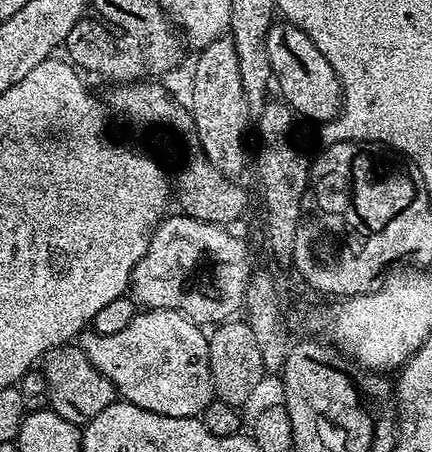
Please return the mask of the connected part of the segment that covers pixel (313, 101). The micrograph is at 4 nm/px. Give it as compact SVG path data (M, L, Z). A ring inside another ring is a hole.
M287 22L273 23L268 34L268 56L275 87L280 87L283 103L297 117L327 122L338 115L342 99L340 80L334 74L334 66L322 58L318 46L310 42L302 29Z

